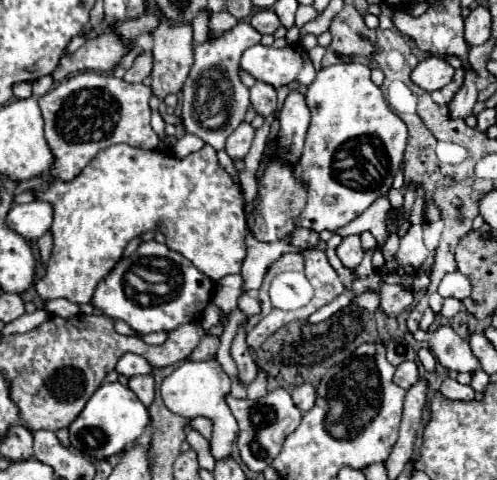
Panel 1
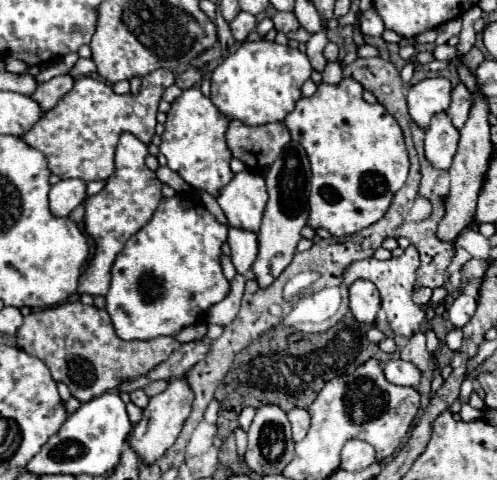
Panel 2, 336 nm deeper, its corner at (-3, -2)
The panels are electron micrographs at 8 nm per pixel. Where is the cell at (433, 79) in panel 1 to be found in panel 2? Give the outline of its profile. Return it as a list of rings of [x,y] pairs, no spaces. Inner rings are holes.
[[[430,77],[412,85],[408,91],[408,109],[412,119],[420,127],[428,127],[434,113],[448,109],[450,91],[452,85],[446,77]]]

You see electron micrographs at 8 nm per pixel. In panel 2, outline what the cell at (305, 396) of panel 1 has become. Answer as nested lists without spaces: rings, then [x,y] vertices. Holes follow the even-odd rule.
[[[294,407],[292,411],[288,411],[288,419],[292,423],[292,439],[294,441],[304,439],[304,435],[310,429],[310,413],[308,413],[308,409]]]

